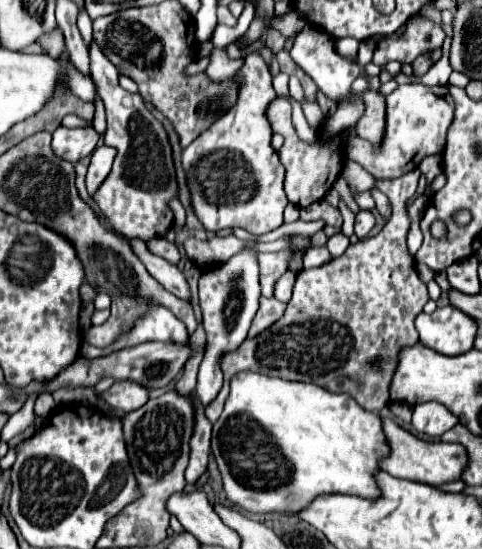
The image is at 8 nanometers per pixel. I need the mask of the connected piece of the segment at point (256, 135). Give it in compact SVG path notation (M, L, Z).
M249 52L245 56L243 66L237 70L235 76L237 88L237 102L213 122L201 136L197 136L187 148L181 152L181 166L187 176L187 186L191 192L191 208L199 222L209 232L219 232L223 228L243 228L253 236L261 236L271 232L283 224L283 210L287 206L287 196L283 190L285 168L279 162L277 152L271 146L271 126L265 118L265 110L269 102L277 96L271 86L271 72L259 52Z

